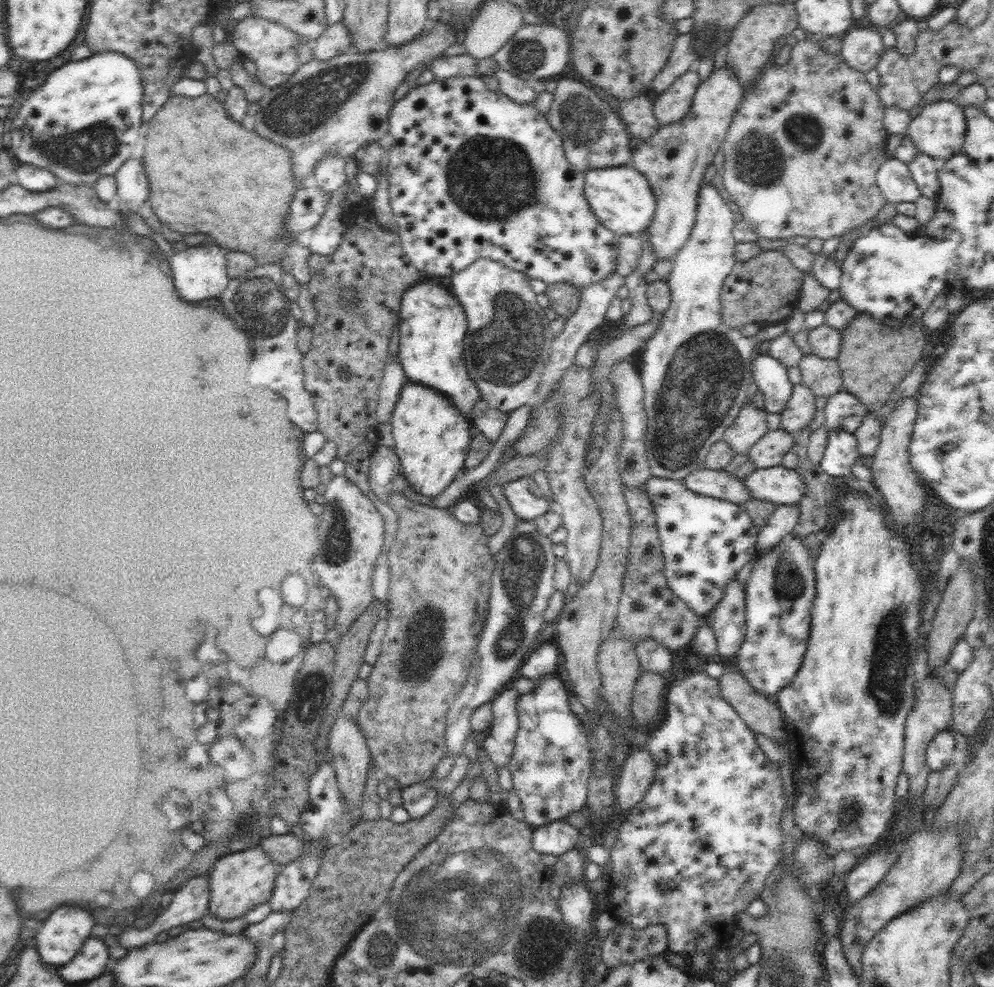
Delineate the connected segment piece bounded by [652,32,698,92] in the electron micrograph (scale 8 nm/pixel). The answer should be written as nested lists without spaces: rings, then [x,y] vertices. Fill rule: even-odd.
[[[690,32],[676,35],[667,63],[652,82],[652,90],[654,92],[668,90],[672,83],[688,70],[695,68],[697,63],[698,56],[692,51],[692,35],[690,35]]]

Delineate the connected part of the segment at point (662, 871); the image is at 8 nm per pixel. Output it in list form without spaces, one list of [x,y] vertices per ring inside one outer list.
[[[702,667],[685,669],[685,672],[687,675],[684,679],[676,679],[668,690],[668,698],[667,695],[664,698],[666,719],[662,725],[650,729],[648,742],[643,747],[644,750],[650,752],[652,760],[656,762],[656,775],[642,802],[626,812],[626,818],[620,824],[617,840],[611,848],[612,870],[609,873],[610,887],[607,890],[611,904],[606,911],[622,924],[633,924],[636,927],[647,927],[652,924],[664,925],[668,933],[668,951],[686,952],[691,956],[696,951],[704,951],[712,962],[719,948],[729,948],[729,942],[735,931],[734,926],[738,923],[736,917],[738,912],[748,912],[758,919],[766,914],[768,906],[760,897],[771,875],[775,873],[783,860],[785,838],[780,824],[784,817],[787,799],[784,785],[780,781],[780,766],[767,758],[756,743],[755,732],[740,718],[734,707],[721,696],[719,679],[708,676]]]

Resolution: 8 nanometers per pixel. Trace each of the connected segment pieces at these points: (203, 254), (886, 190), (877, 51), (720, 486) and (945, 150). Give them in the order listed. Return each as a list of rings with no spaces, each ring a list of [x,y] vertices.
[[[214,240],[200,247],[184,248],[182,252],[178,250],[170,258],[170,268],[174,272],[174,286],[180,292],[180,296],[188,302],[204,300],[204,298],[219,298],[231,280],[226,270],[225,255],[224,248]]]
[[[888,156],[887,161],[878,169],[876,182],[887,202],[915,203],[921,195],[907,163],[895,156]]]
[[[876,26],[850,28],[842,36],[840,55],[850,68],[867,73],[877,67],[884,49],[882,31]]]
[[[698,468],[682,480],[692,492],[723,498],[736,504],[744,504],[753,498],[744,480],[737,479],[724,469]]]
[[[941,100],[932,104],[927,104],[918,116],[910,121],[907,134],[912,139],[920,153],[926,153],[933,159],[951,159],[965,144],[967,133],[966,115],[962,106],[958,106],[953,101]]]

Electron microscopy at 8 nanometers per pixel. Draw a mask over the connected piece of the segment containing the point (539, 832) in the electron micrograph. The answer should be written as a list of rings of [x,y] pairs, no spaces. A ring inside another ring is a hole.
[[[556,820],[534,829],[532,846],[540,854],[561,855],[577,848],[579,829],[567,820]]]

